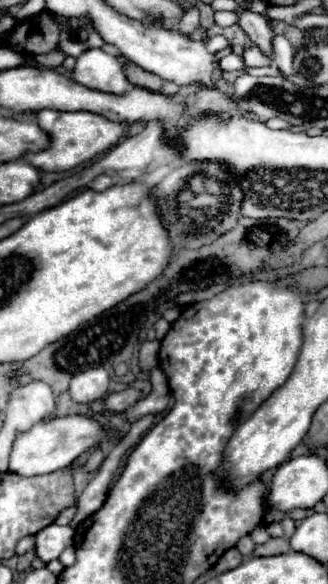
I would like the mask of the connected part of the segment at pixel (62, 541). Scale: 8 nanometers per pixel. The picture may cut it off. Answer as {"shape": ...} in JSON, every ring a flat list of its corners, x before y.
{"shape":[[50,524,36,534,36,556,48,564,56,560,64,548,74,544,74,528,72,526,58,526]]}

